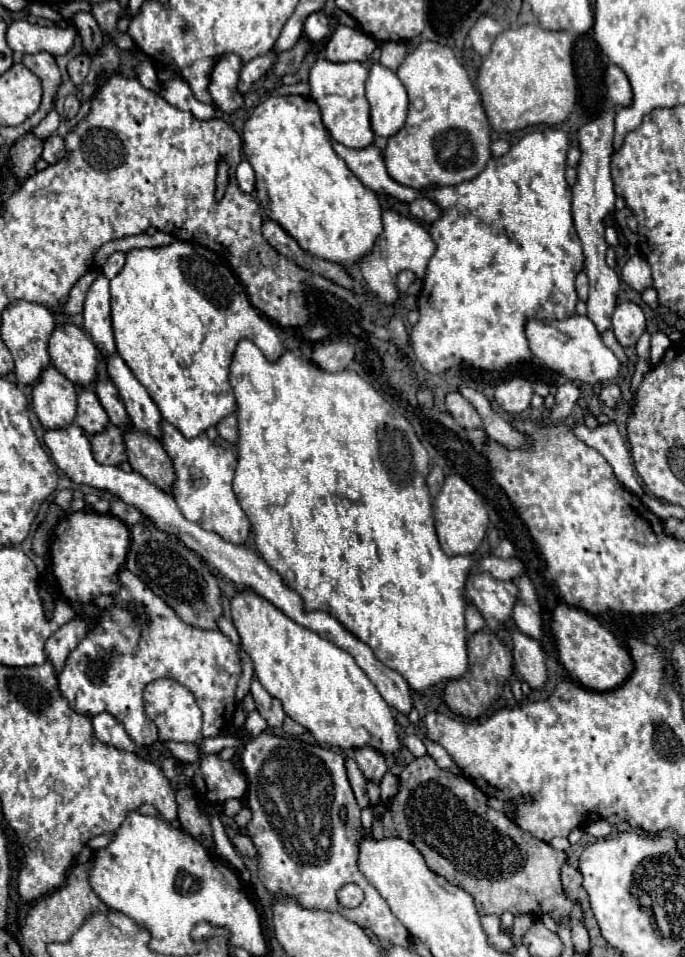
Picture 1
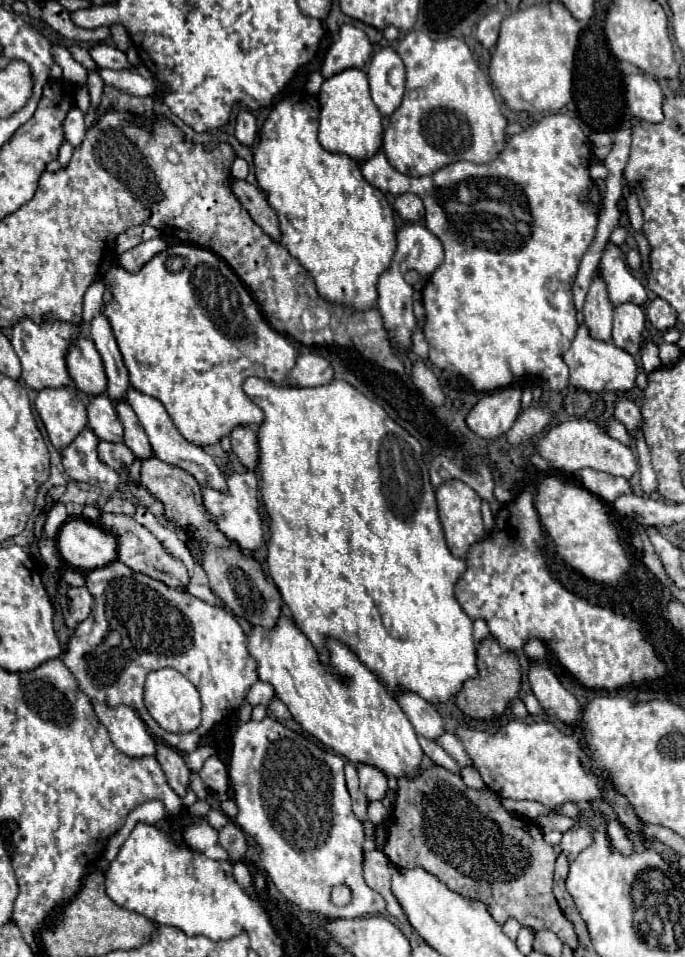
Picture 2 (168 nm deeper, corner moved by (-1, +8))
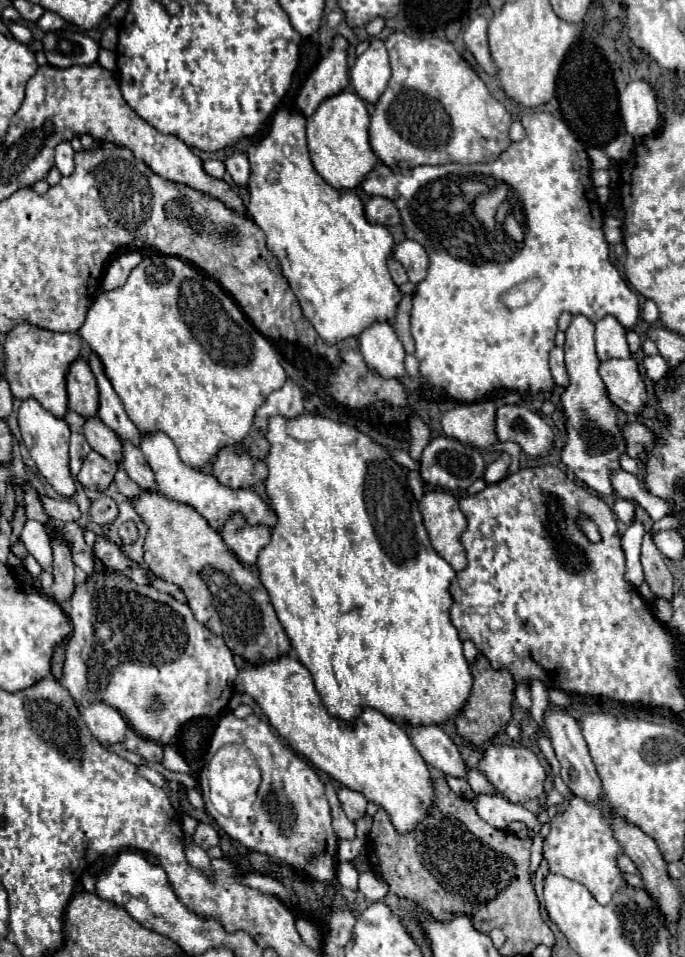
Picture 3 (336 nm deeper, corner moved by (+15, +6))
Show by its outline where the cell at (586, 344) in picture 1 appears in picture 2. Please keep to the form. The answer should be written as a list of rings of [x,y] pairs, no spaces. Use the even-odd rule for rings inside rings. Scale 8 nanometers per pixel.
[[[582,323],[578,327],[578,333],[570,345],[568,351],[564,351],[562,355],[564,363],[570,369],[570,385],[580,387],[584,391],[628,391],[632,389],[636,383],[636,373],[638,373],[638,365],[634,361],[634,357],[608,343],[608,341],[600,341],[600,339],[592,339],[592,335],[588,333],[588,327]]]

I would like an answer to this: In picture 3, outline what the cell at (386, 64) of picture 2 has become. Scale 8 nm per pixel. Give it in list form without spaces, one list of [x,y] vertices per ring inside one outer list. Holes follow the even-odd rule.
[[[370,41],[370,47],[360,57],[356,57],[354,67],[350,69],[350,77],[352,87],[360,99],[366,103],[378,101],[390,79],[390,63],[384,41]]]

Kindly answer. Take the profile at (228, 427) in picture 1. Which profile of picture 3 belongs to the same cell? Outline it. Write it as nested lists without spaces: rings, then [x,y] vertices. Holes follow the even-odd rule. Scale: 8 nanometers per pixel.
[[[232,445],[224,447],[218,453],[212,475],[216,475],[220,485],[240,489],[264,483],[264,479],[268,477],[268,467],[260,461],[254,463],[242,445]]]

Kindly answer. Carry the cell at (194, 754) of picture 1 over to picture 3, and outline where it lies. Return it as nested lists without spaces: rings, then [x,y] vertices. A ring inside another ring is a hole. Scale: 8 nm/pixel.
[[[116,571],[92,573],[84,583],[76,585],[76,591],[72,595],[72,601],[70,601],[70,623],[72,623],[74,631],[72,631],[70,639],[66,641],[66,663],[64,663],[64,677],[62,677],[60,685],[70,691],[70,695],[74,697],[76,703],[82,703],[82,705],[108,703],[110,707],[118,709],[120,713],[124,713],[122,717],[130,723],[130,727],[146,739],[152,739],[152,741],[162,743],[162,745],[170,745],[174,741],[178,729],[186,721],[196,719],[196,717],[208,717],[208,715],[216,717],[228,705],[228,701],[234,693],[234,681],[236,681],[236,675],[238,675],[238,667],[234,663],[234,657],[232,657],[230,649],[224,645],[222,637],[214,635],[210,629],[206,629],[202,623],[198,623],[188,605],[178,603],[174,597],[170,597],[166,593],[160,593],[150,585],[136,585],[134,581],[122,577]]]

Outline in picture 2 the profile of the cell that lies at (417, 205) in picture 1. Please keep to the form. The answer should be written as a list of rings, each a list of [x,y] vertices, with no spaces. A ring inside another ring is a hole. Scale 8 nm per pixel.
[[[404,193],[394,201],[394,209],[400,213],[404,221],[410,223],[420,223],[424,219],[424,205],[418,195],[414,193]]]

